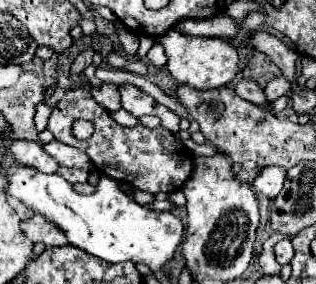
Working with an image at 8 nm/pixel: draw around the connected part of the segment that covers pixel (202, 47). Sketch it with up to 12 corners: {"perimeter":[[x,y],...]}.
{"perimeter":[[157,37],[183,85],[219,89],[239,73],[227,39]]}

